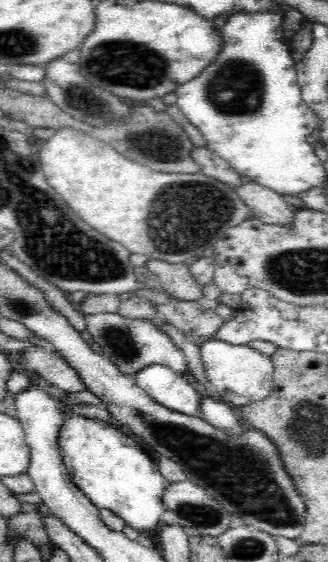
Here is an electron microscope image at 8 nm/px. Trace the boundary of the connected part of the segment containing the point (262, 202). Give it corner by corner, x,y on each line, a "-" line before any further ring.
254,182
242,184
234,190
250,208
252,217
262,223
292,228
296,210
292,210
292,206
284,202
282,195

